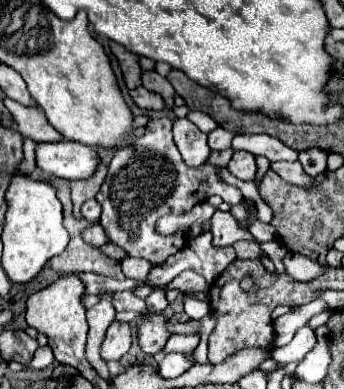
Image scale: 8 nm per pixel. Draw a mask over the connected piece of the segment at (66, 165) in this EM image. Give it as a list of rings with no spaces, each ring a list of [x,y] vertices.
[[[65,140],[37,146],[37,166],[57,178],[87,180],[95,174],[99,162],[97,150],[79,142]]]

